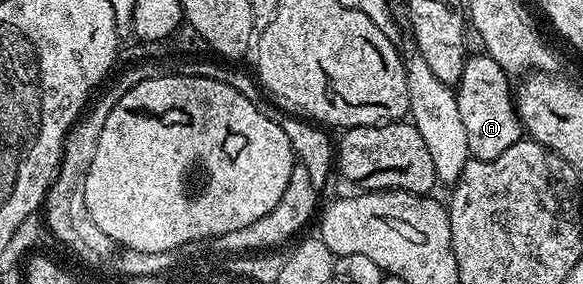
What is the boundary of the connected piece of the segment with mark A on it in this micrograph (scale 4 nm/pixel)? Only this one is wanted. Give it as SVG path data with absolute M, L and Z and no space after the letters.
M483 52L465 57L464 67L460 69L460 81L454 91L459 115L462 116L463 127L466 128L466 144L469 145L471 157L478 160L494 160L494 156L502 156L510 144L519 142L522 137L522 125L516 113L514 86L507 74L494 59Z

